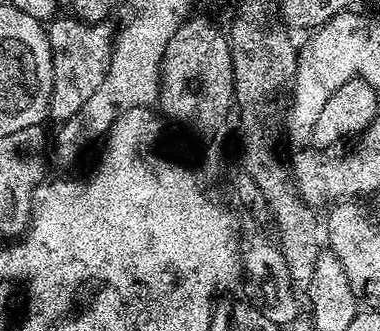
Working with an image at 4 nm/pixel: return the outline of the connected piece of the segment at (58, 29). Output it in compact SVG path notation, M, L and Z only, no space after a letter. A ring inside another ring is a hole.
M77 18L57 19L51 19L48 24L52 50L52 94L48 116L51 121L63 122L72 118L88 102L88 98L100 90L100 82L104 82L108 74L114 41L109 23L85 24Z

